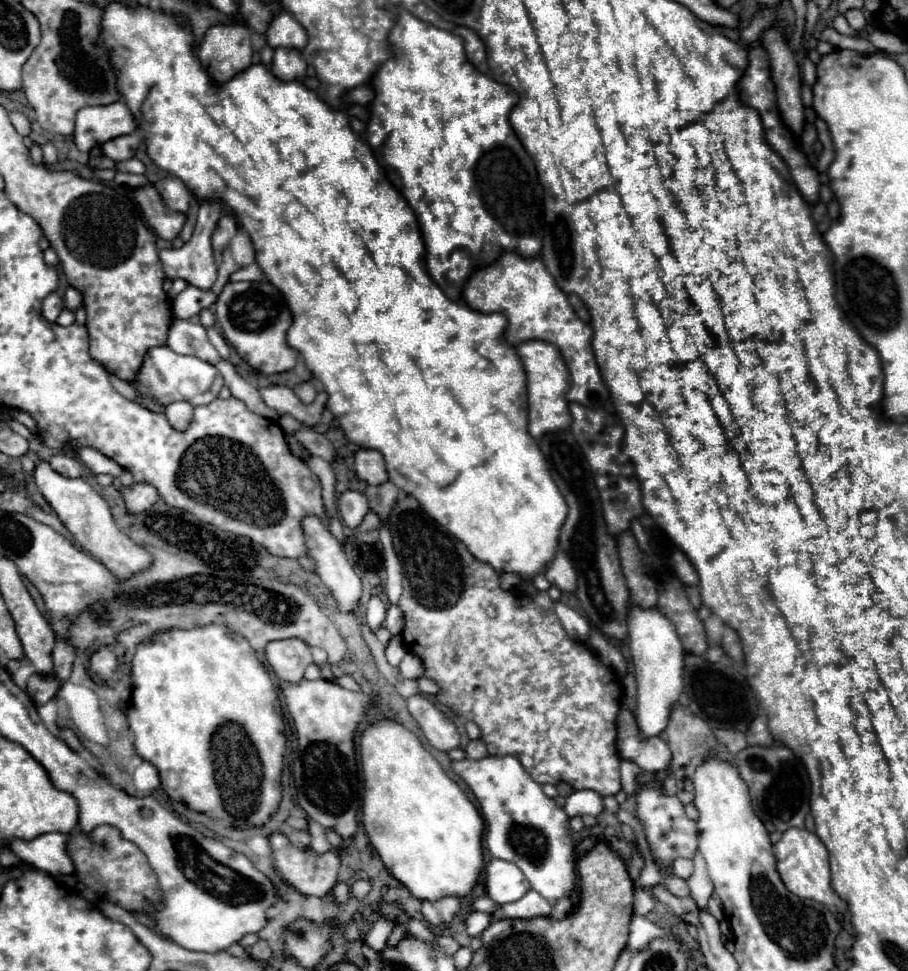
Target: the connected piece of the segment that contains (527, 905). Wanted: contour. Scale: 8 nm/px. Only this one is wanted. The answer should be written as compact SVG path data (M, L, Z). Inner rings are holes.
M530 890L526 896L522 896L516 902L500 906L496 912L492 912L492 920L500 918L538 918L538 916L548 916L550 914L550 904L538 892Z

